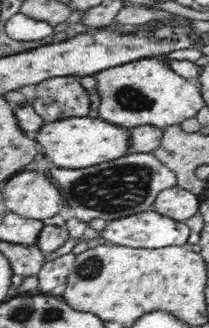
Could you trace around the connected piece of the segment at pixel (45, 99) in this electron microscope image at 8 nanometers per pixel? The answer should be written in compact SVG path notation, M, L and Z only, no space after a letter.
M78 75L43 80L34 88L34 98L30 103L46 123L59 117L88 117L91 111L90 95Z

